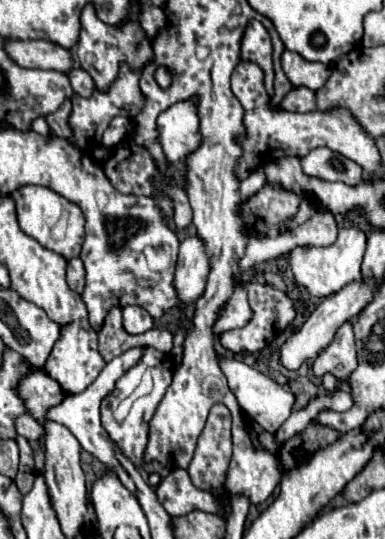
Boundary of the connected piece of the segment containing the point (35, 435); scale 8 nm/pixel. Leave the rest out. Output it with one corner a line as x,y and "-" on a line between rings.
24,414
16,420
16,430
20,436
28,440
38,440
44,436
44,426
38,420
34,420
30,414

